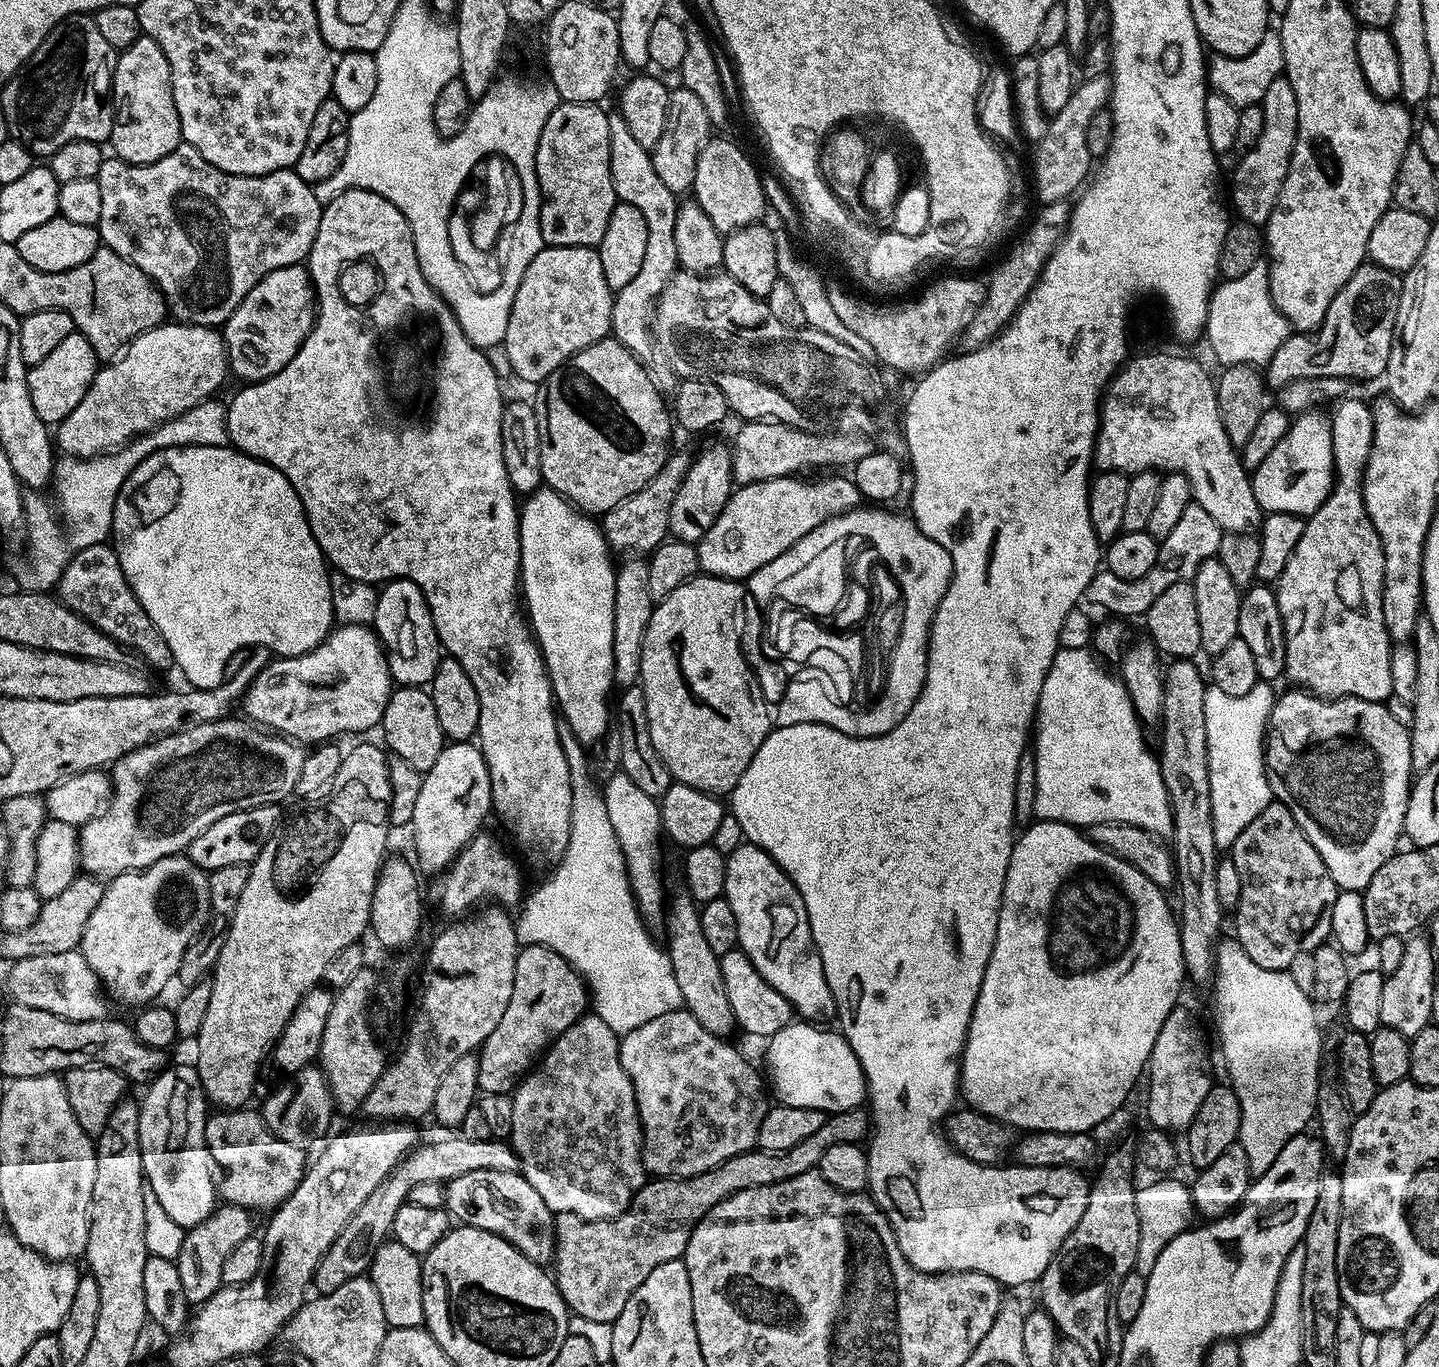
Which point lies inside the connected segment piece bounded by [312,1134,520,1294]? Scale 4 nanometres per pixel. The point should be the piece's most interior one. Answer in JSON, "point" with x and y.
{"point":[350,1256]}

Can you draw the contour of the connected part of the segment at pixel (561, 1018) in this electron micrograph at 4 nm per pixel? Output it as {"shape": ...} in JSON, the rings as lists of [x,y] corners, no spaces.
{"shape":[[[525,944],[521,947],[516,965],[514,966],[514,991],[502,1019],[498,1026],[494,1026],[490,1038],[481,1044],[478,1049],[480,1061],[478,1062],[478,1086],[481,1093],[502,1094],[511,1093],[522,1077],[533,1067],[534,1061],[547,1049],[552,1041],[560,1037],[563,1032],[570,1030],[576,1020],[586,1015],[590,1008],[590,993],[583,976],[575,972],[554,950],[541,944]]]}

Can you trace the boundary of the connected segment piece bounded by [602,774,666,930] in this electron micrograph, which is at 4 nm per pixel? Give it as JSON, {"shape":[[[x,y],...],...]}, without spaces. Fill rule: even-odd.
{"shape":[[[617,774],[609,778],[602,786],[606,814],[610,814],[610,826],[614,826],[614,834],[618,834],[620,849],[628,867],[628,878],[632,882],[632,897],[640,910],[640,919],[649,929],[663,929],[666,924],[666,896],[664,900],[664,884],[660,881],[660,806],[657,797],[645,794],[630,782],[630,778]]]}

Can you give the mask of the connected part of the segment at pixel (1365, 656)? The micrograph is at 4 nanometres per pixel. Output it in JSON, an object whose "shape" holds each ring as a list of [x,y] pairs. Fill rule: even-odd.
{"shape":[[[1344,398],[1335,405],[1336,413],[1331,413],[1332,426],[1332,467],[1334,469],[1334,483],[1332,493],[1326,502],[1320,504],[1320,509],[1313,512],[1304,521],[1302,538],[1298,538],[1298,546],[1294,546],[1294,554],[1290,554],[1290,562],[1286,562],[1286,570],[1282,570],[1280,579],[1275,581],[1274,591],[1277,598],[1278,610],[1281,612],[1281,624],[1284,627],[1285,638],[1285,668],[1283,675],[1288,678],[1292,686],[1314,696],[1325,698],[1339,698],[1341,696],[1356,696],[1360,700],[1387,701],[1392,696],[1390,666],[1388,665],[1390,641],[1388,631],[1382,622],[1382,590],[1384,589],[1384,551],[1378,530],[1374,530],[1374,522],[1366,514],[1364,505],[1364,467],[1370,458],[1372,439],[1374,438],[1374,418],[1371,407],[1360,400]]]}

